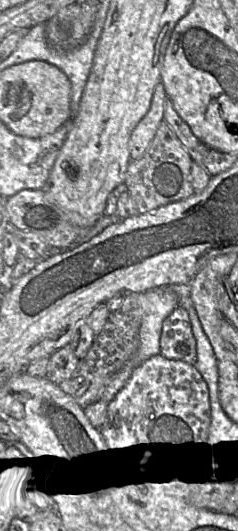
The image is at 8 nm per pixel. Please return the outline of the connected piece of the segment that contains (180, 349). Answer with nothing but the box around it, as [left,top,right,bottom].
[160,306,196,366]

